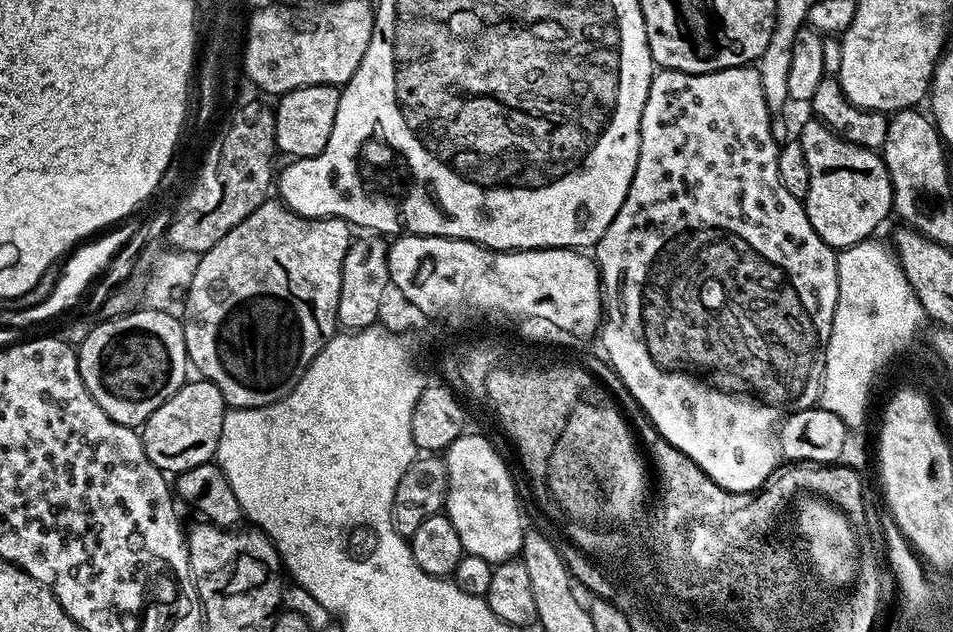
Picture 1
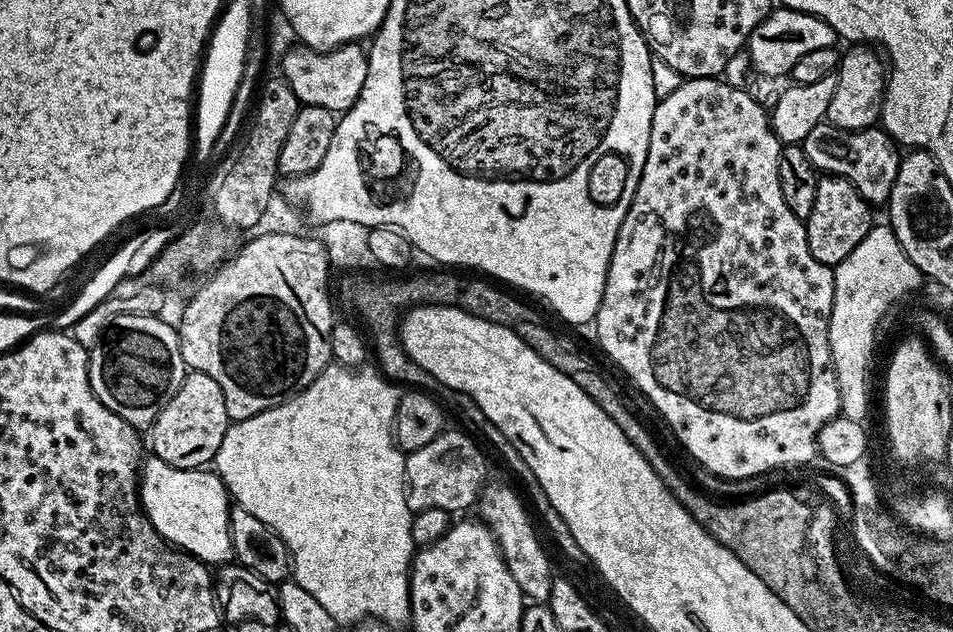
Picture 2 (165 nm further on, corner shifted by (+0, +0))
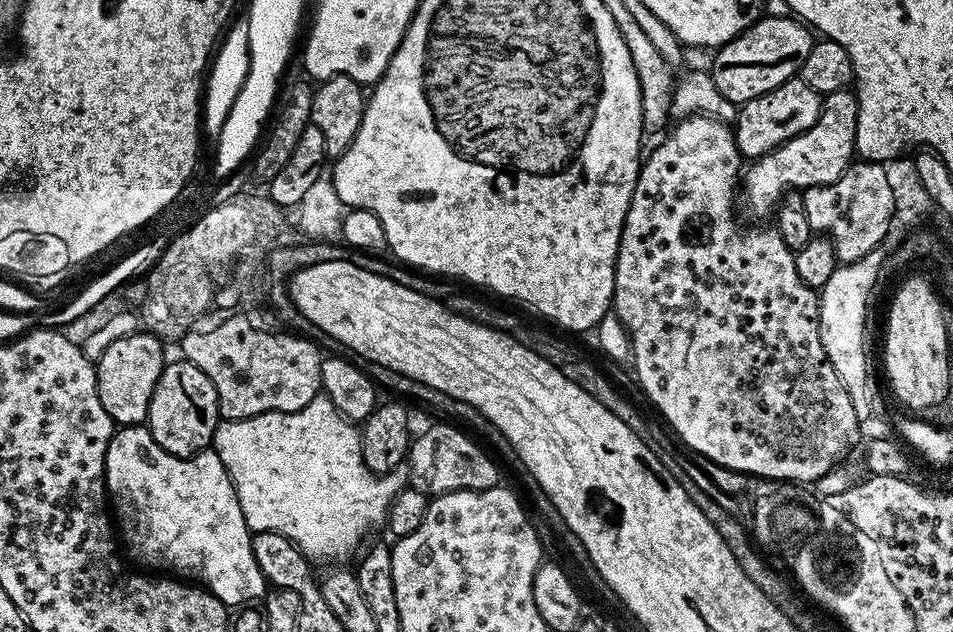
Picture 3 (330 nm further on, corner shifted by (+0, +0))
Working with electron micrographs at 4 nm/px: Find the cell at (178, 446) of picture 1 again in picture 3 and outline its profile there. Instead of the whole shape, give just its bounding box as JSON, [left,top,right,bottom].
[146,358,221,458]

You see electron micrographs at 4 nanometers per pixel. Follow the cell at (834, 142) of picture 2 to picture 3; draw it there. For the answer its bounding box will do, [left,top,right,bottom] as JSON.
[802,162,895,264]

